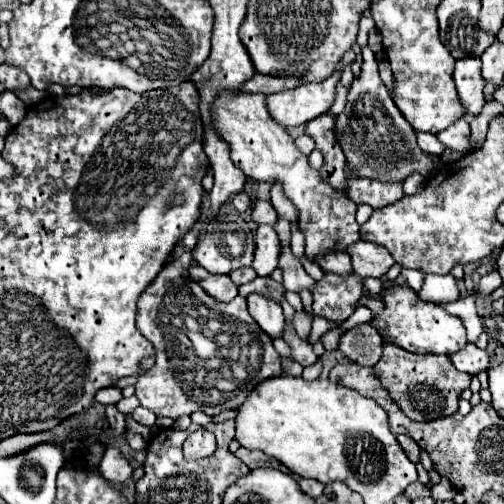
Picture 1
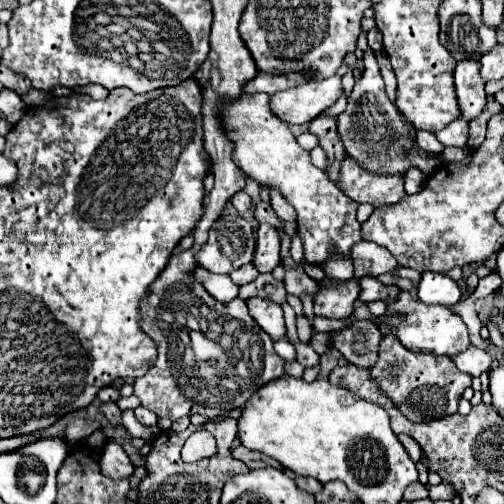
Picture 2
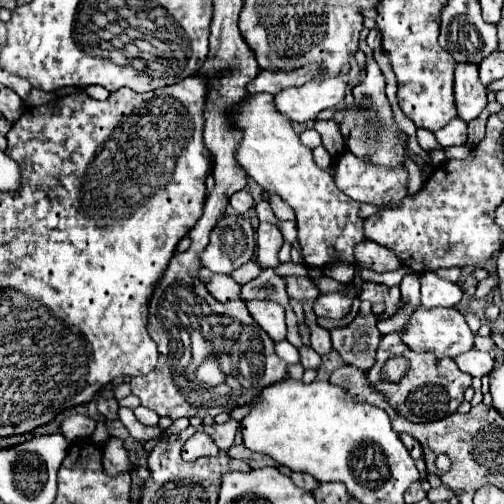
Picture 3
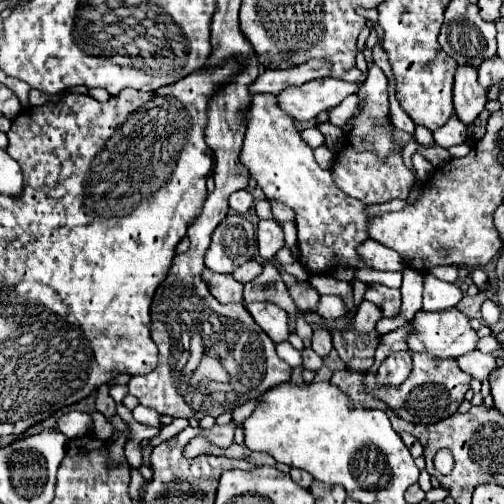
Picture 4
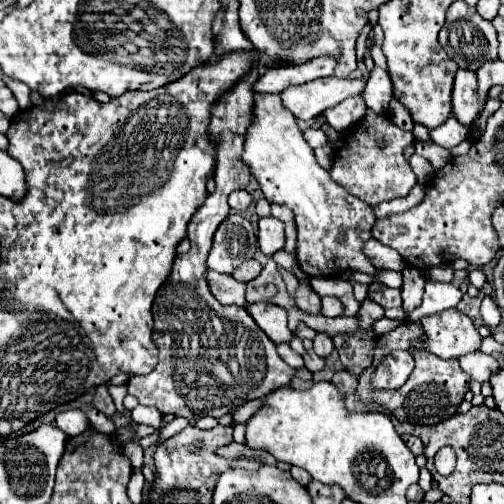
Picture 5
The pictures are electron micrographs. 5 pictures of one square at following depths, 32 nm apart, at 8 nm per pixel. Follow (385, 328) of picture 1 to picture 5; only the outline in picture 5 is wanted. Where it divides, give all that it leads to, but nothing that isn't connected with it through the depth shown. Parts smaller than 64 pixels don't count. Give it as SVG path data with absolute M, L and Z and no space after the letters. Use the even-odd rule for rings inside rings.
M456 308L424 316L416 322L422 328L424 340L412 342L412 348L422 348L438 358L460 358L480 348L480 334L472 320Z

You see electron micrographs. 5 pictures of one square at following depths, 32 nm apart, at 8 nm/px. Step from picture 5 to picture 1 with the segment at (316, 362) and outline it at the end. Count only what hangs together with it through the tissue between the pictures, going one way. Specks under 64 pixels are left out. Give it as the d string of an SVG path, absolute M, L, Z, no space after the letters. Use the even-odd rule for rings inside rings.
M286 322L282 338L290 346L290 350L292 350L292 360L300 362L302 366L312 366L318 360L318 356L312 352L312 346L306 340L302 340L288 322Z

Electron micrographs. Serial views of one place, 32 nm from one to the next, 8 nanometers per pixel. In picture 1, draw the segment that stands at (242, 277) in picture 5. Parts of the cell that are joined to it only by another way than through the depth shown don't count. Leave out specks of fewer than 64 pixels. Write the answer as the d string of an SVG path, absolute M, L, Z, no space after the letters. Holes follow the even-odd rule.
M246 266L246 268L238 268L238 270L230 272L230 278L232 278L232 282L234 282L236 286L240 286L240 284L246 284L246 282L254 280L254 278L256 278L256 272L252 272L252 268Z

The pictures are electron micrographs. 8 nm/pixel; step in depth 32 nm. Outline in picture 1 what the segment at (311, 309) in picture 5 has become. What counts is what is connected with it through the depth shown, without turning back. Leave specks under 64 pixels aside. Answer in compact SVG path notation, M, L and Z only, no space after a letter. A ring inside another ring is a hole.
M282 244L282 250L280 250L280 262L278 262L278 268L282 270L284 274L284 288L288 292L300 292L302 288L312 288L314 280L306 274L306 270L302 268L300 260L292 254L290 250L290 244Z

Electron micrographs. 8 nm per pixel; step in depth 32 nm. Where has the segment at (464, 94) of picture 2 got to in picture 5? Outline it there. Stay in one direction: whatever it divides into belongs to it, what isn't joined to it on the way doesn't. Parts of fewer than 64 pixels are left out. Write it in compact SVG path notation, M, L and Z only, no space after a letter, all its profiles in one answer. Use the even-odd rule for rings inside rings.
M460 68L456 72L452 106L454 106L456 120L460 120L460 124L464 124L464 126L470 126L478 118L482 106L480 106L480 98L478 98L476 72L472 72L468 68Z

